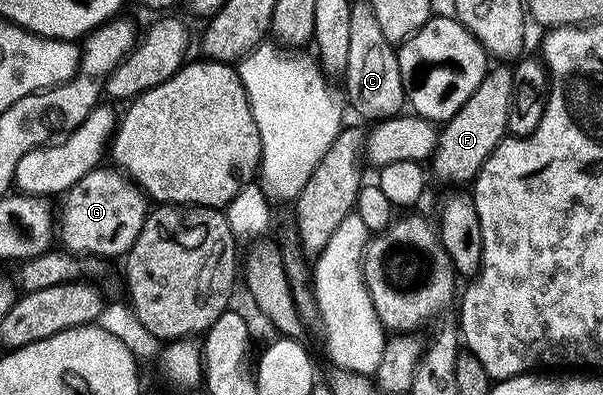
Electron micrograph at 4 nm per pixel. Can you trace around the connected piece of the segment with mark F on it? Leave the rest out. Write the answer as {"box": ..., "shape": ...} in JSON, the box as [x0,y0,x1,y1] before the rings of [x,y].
{"box":[430,64,513,183],"shape":[[[506,64],[493,65],[474,94],[467,99],[454,118],[448,120],[437,135],[436,149],[430,158],[430,170],[444,182],[471,183],[486,158],[508,132],[510,98],[513,97],[513,72]]]}

